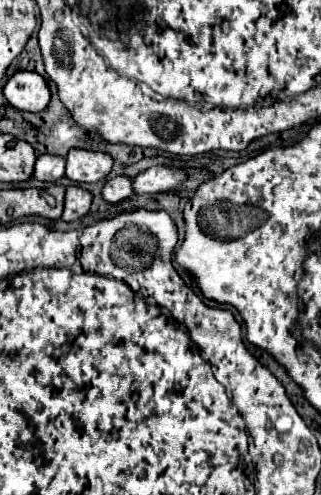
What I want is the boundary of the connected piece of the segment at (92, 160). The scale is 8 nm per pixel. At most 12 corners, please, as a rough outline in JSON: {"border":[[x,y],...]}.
{"border":[[72,148],[66,178],[100,182],[114,166],[104,152]]}

